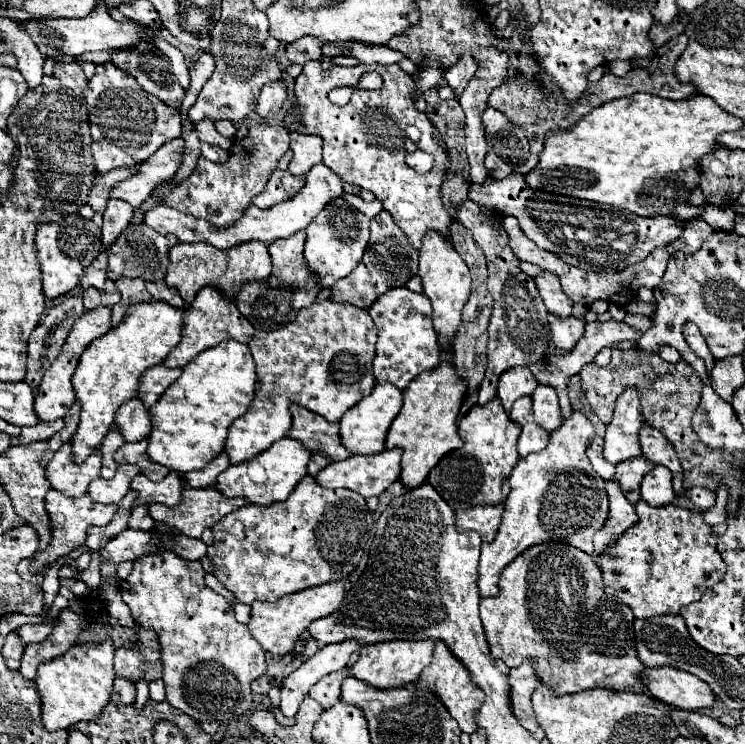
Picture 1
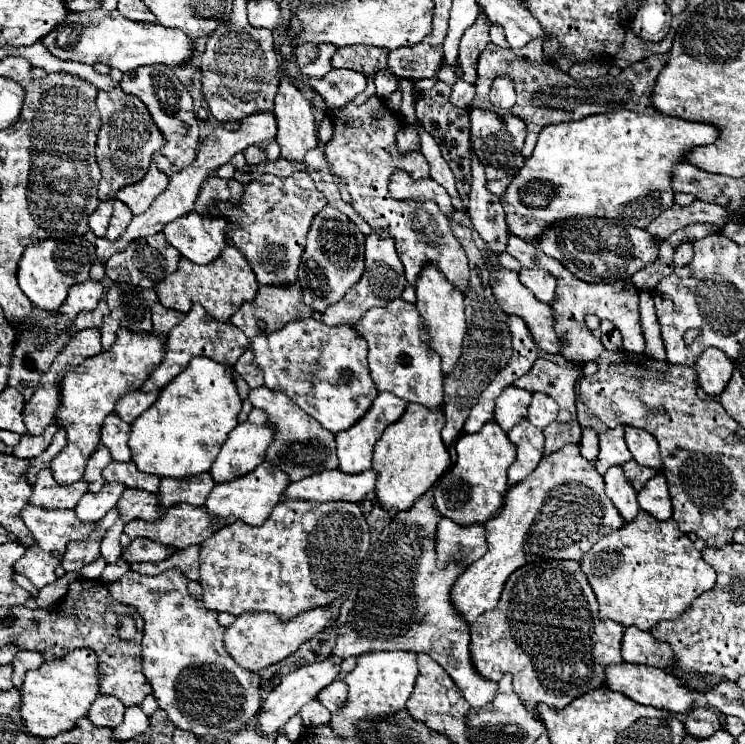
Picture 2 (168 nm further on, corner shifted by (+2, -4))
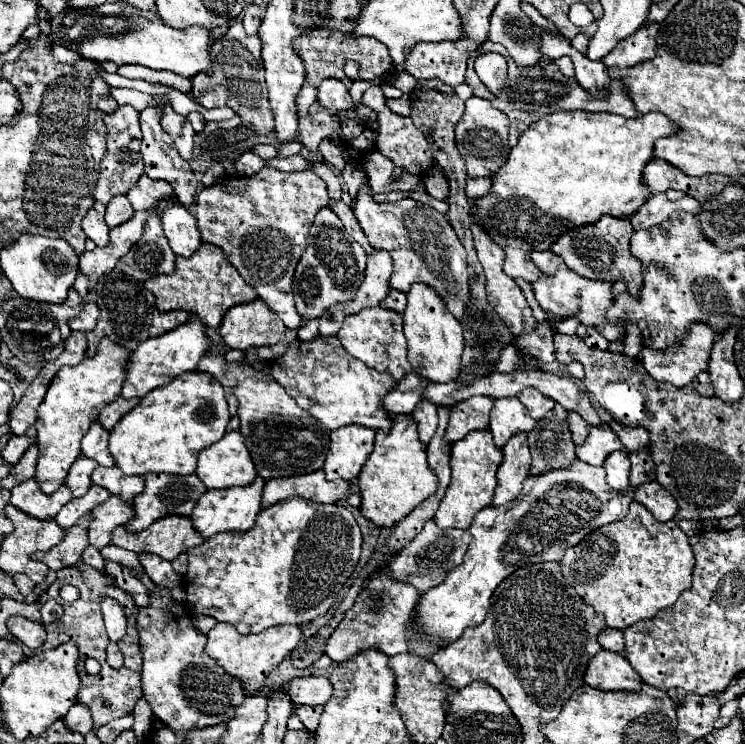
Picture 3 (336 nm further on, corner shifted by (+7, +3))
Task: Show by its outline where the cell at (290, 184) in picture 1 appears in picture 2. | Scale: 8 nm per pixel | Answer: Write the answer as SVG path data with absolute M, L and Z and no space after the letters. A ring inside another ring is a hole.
M294 171L286 179L264 173L256 181L248 183L242 203L234 207L218 207L214 215L228 217L236 225L236 239L230 241L230 245L238 247L250 259L258 283L280 285L296 281L310 221L324 205L326 197L316 189L306 171Z

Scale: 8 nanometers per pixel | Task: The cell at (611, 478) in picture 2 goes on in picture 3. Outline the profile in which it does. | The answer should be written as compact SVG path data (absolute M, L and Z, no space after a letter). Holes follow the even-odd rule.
M629 450L611 452L603 468L607 472L607 482L613 490L623 492L623 488L629 488Z

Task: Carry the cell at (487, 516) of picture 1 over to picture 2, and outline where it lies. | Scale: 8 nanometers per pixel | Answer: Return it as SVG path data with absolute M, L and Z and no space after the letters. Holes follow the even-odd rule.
M442 517L438 523L438 559L442 559L442 567L446 561L466 559L468 563L480 559L488 551L486 543L486 527L482 523L474 525L458 525L452 519Z

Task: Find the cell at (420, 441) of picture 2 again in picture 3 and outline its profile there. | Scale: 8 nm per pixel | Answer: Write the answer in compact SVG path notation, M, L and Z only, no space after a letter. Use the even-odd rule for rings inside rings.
M397 414L393 418L393 428L389 434L377 432L375 450L367 458L357 484L361 494L361 514L379 528L391 528L411 514L423 500L433 496L437 490L437 478L429 472L427 452L419 444L417 428L411 416Z

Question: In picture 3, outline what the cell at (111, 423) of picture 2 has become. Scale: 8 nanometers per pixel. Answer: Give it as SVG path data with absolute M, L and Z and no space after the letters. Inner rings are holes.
M97 422L91 424L89 432L81 440L81 454L87 458L93 458L99 466L107 466L107 468L113 466L113 458L109 456L107 440L109 440L109 432L101 428Z

